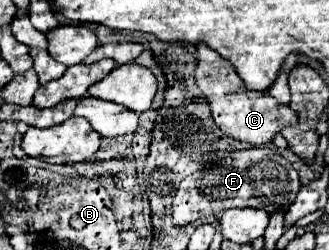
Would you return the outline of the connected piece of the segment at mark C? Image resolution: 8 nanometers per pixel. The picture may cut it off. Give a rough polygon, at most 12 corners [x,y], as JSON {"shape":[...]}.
{"shape":[[197,46],[197,86],[225,136],[259,148],[297,114]]}

